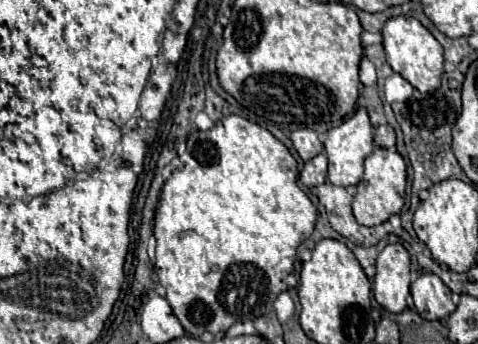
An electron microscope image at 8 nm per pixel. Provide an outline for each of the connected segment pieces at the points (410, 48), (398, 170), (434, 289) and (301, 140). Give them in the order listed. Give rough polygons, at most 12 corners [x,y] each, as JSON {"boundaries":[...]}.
{"boundaries":[[[416,18],[382,28],[386,60],[420,92],[440,86],[442,46]],[[396,148],[364,160],[354,196],[362,226],[378,226],[404,206],[406,164]],[[432,272],[412,282],[410,294],[426,320],[456,308],[450,288]],[[292,132],[296,152],[304,162],[324,150],[318,132]]]}

